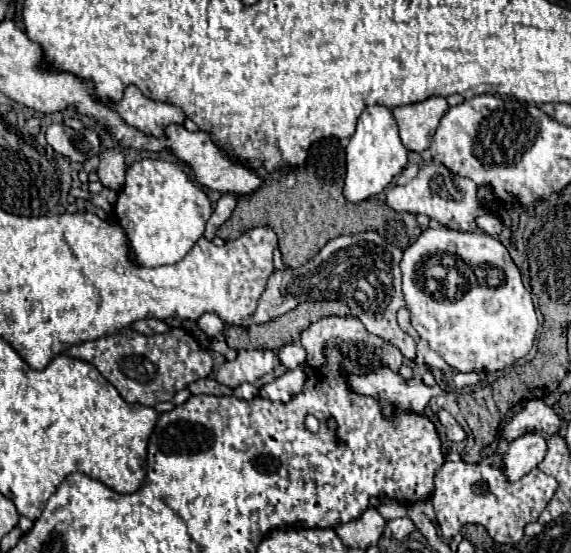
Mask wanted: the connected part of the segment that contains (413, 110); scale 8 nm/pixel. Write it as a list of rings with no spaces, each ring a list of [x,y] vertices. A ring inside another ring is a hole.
[[[429,97],[421,103],[393,107],[391,111],[397,121],[403,145],[409,151],[417,151],[417,153],[429,149],[431,137],[437,131],[437,125],[447,109],[449,105],[445,97]]]

